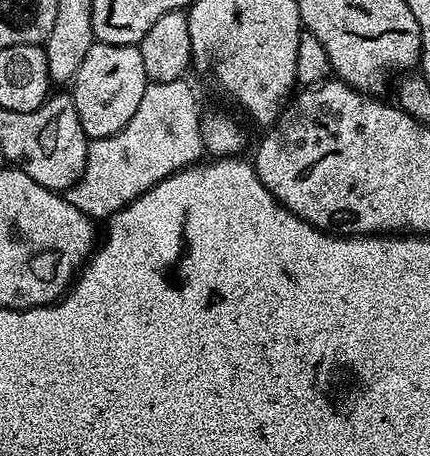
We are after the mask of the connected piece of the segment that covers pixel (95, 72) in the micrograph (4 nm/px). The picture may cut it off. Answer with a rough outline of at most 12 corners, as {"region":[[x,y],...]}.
{"region":[[93,41],[70,93],[89,140],[130,124],[150,79],[139,45]]}

